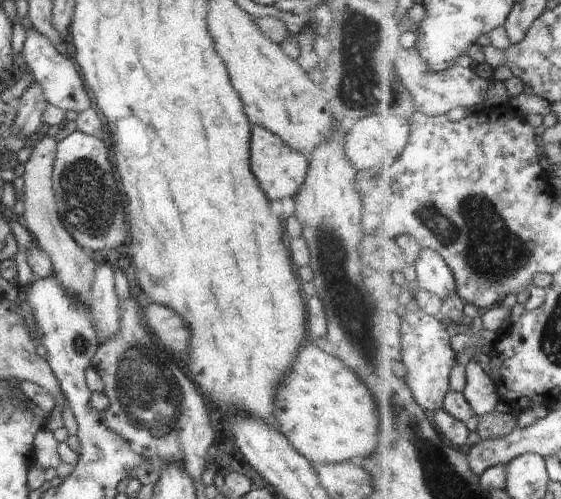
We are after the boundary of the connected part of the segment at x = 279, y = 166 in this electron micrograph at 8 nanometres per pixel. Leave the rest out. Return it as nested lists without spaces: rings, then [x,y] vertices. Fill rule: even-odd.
[[[251,124],[250,162],[252,174],[260,182],[268,200],[296,198],[298,190],[306,180],[308,157],[304,153],[288,147],[276,134],[269,132],[263,125]]]

